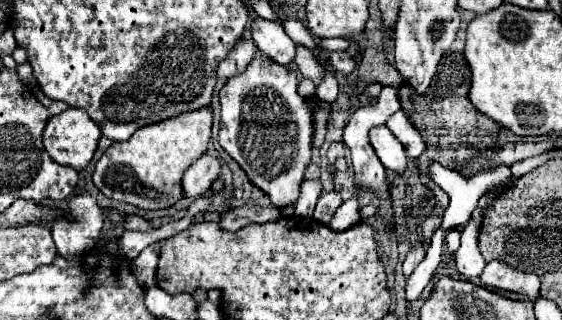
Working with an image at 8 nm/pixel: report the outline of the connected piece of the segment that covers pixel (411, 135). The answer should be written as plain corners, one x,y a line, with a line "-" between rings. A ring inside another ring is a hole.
402,110
394,112
394,114
388,118
386,126
388,126
388,128
394,132
394,136
404,144
406,154
408,154
410,158
420,158
420,154
422,154
424,148
426,148
426,142
424,142
424,138
420,136
420,132
412,126
412,122
408,120
408,116
406,116

